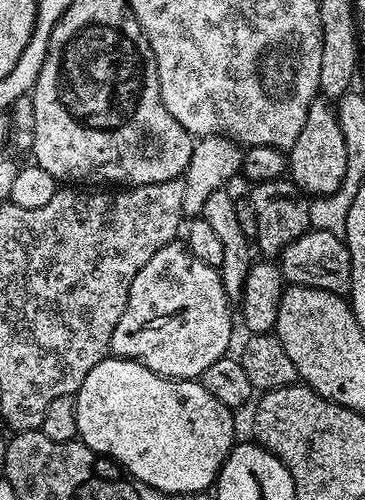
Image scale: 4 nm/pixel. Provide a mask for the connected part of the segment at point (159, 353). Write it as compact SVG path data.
M173 242L162 246L162 250L158 250L158 254L154 254L154 258L138 270L138 278L134 278L130 286L126 310L122 310L118 326L114 326L110 352L121 360L138 360L154 374L171 380L195 380L214 362L218 362L218 358L229 355L232 316L234 320L234 308L224 292L219 271L194 258L183 243Z

